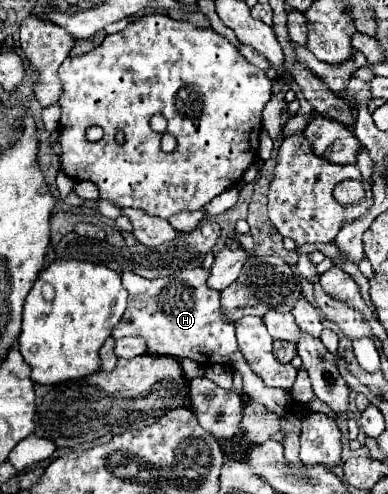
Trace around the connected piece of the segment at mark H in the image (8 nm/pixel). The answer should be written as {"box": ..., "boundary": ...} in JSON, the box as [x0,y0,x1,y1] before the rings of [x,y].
{"box":[112,268,292,416],"boundary":[[[200,268],[194,270],[186,270],[174,278],[158,278],[158,280],[148,280],[144,276],[138,276],[134,272],[124,272],[122,274],[122,284],[128,290],[128,308],[122,316],[122,320],[114,326],[112,336],[124,338],[124,336],[142,336],[150,348],[150,354],[162,354],[162,356],[172,356],[172,358],[192,358],[196,362],[200,362],[202,366],[210,366],[210,364],[222,364],[228,366],[230,370],[236,370],[242,374],[244,378],[244,392],[248,396],[254,396],[256,400],[260,400],[266,408],[270,408],[272,412],[276,412],[278,416],[286,416],[288,410],[292,408],[292,396],[290,392],[278,392],[278,388],[266,388],[262,384],[262,380],[258,380],[258,376],[254,376],[254,372],[250,370],[248,362],[244,360],[242,352],[238,350],[236,344],[236,332],[234,332],[234,322],[228,322],[222,316],[222,306],[220,306],[220,292],[208,288],[206,280],[208,280],[210,272]]]}

